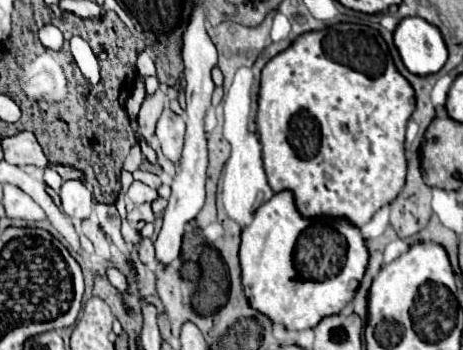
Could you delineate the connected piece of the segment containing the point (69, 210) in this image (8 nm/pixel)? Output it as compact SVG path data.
M70 179L64 181L62 191L62 209L66 215L76 217L76 219L86 219L92 213L92 191L84 185L80 179Z

